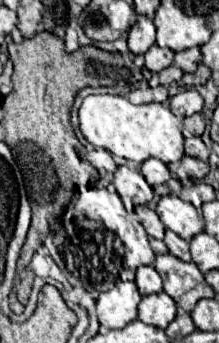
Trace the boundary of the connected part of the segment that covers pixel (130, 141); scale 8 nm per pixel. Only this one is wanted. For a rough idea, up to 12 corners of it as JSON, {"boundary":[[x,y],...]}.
{"boundary":[[87,96],[85,140],[137,164],[185,156],[183,122],[162,103]]}

